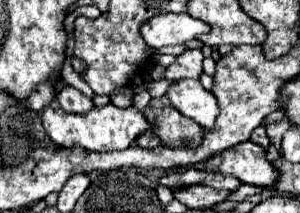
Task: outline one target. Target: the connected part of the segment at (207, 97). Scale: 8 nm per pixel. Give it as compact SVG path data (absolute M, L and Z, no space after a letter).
M177 79L167 89L167 99L185 117L199 123L203 129L211 129L219 115L215 97L195 79Z

